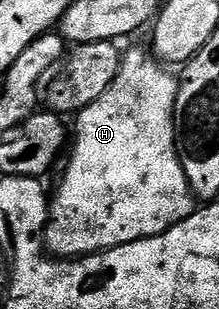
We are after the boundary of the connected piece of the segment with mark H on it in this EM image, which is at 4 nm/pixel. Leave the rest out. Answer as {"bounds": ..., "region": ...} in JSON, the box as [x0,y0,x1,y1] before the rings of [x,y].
{"bounds":[45,47,197,259],"region":[[[135,47],[131,52],[123,55],[123,63],[119,66],[117,77],[93,105],[89,105],[83,111],[74,116],[75,131],[73,127],[73,147],[71,161],[67,165],[67,173],[59,187],[59,192],[53,195],[49,203],[49,218],[47,220],[47,229],[45,232],[45,247],[52,256],[60,259],[74,259],[85,255],[95,255],[98,251],[108,251],[114,247],[120,247],[133,241],[141,241],[149,237],[157,237],[173,225],[185,221],[197,209],[197,200],[191,193],[191,186],[185,177],[185,169],[179,160],[179,144],[175,138],[175,102],[179,92],[179,79],[171,76],[166,66],[155,58],[150,50],[142,51],[141,48]]]}

